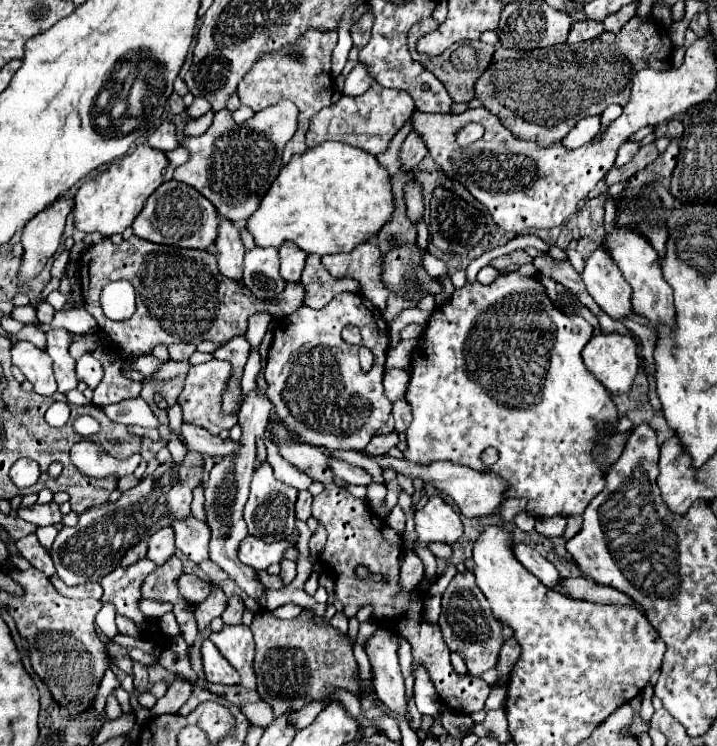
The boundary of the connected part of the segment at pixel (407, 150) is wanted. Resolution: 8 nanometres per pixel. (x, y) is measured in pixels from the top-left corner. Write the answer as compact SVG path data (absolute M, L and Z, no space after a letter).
M410 133L410 135L404 139L402 149L400 149L400 155L398 155L400 171L402 171L402 173L406 173L406 171L414 169L414 167L424 159L424 155L426 155L426 153L428 153L428 151L426 151L424 143L420 141L420 137L418 137L418 135L414 135L414 133Z

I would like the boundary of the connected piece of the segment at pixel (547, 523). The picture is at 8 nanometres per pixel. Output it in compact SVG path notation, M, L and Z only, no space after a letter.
M554 515L554 517L538 517L536 519L536 527L534 527L540 535L544 537L556 537L556 535L564 535L566 529L566 517Z

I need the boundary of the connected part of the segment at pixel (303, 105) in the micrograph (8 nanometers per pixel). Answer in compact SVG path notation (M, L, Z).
M316 29L306 31L300 41L304 59L298 59L294 55L282 55L282 53L266 55L262 61L258 61L252 67L250 73L246 73L246 77L240 81L240 85L236 89L240 103L252 107L254 111L262 111L268 105L274 105L282 99L290 99L298 107L298 111L300 111L298 129L284 147L284 155L282 155L284 163L288 163L292 155L306 151L304 139L306 139L306 131L308 131L312 115L316 115L320 109L332 105L334 89L332 89L332 75L330 75L330 55L336 47L336 41L338 41L336 31L326 31L326 33L316 31Z

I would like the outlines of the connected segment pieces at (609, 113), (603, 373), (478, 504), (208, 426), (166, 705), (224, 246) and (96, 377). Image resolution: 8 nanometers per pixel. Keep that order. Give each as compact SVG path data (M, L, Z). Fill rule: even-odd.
M612 104L608 106L601 115L601 127L598 133L592 139L592 142L597 142L602 138L607 126L610 122L617 119L622 113L622 107L618 104Z
M598 333L592 335L586 347L582 349L582 359L586 369L614 395L628 393L636 371L638 371L638 345L630 335L620 335L620 333Z
M390 455L374 457L374 459L380 463L380 467L392 467L396 473L404 473L410 479L418 477L418 479L430 481L442 493L446 493L454 499L454 503L458 505L458 509L464 517L490 517L490 515L496 515L500 511L500 505L506 499L506 495L502 495L502 491L506 491L506 487L510 487L508 483L502 483L502 479L498 479L498 475L480 473L480 471L474 471L470 467L462 467L462 465L456 465L456 463L416 465L416 463L408 463L406 459L394 459Z
M210 359L202 365L190 367L190 371L186 375L186 385L184 385L184 389L180 393L180 399L178 399L178 403L182 407L182 421L190 423L190 425L196 425L196 427L202 427L214 437L220 435L226 429L232 429L236 425L238 411L234 411L234 415L222 413L222 395L228 387L230 375L232 375L230 363L218 361L218 359Z
M174 681L166 695L162 699L156 701L156 705L150 709L152 717L160 717L164 713L178 713L178 709L188 701L188 697L192 695L192 683L188 681Z
M222 219L216 239L218 251L218 267L222 275L234 281L242 281L242 263L244 263L244 245L240 239L240 231L234 227L232 221Z
M90 353L82 355L76 361L76 373L78 373L78 381L84 381L90 389L94 389L102 381L102 377L104 377L100 361L94 359Z

